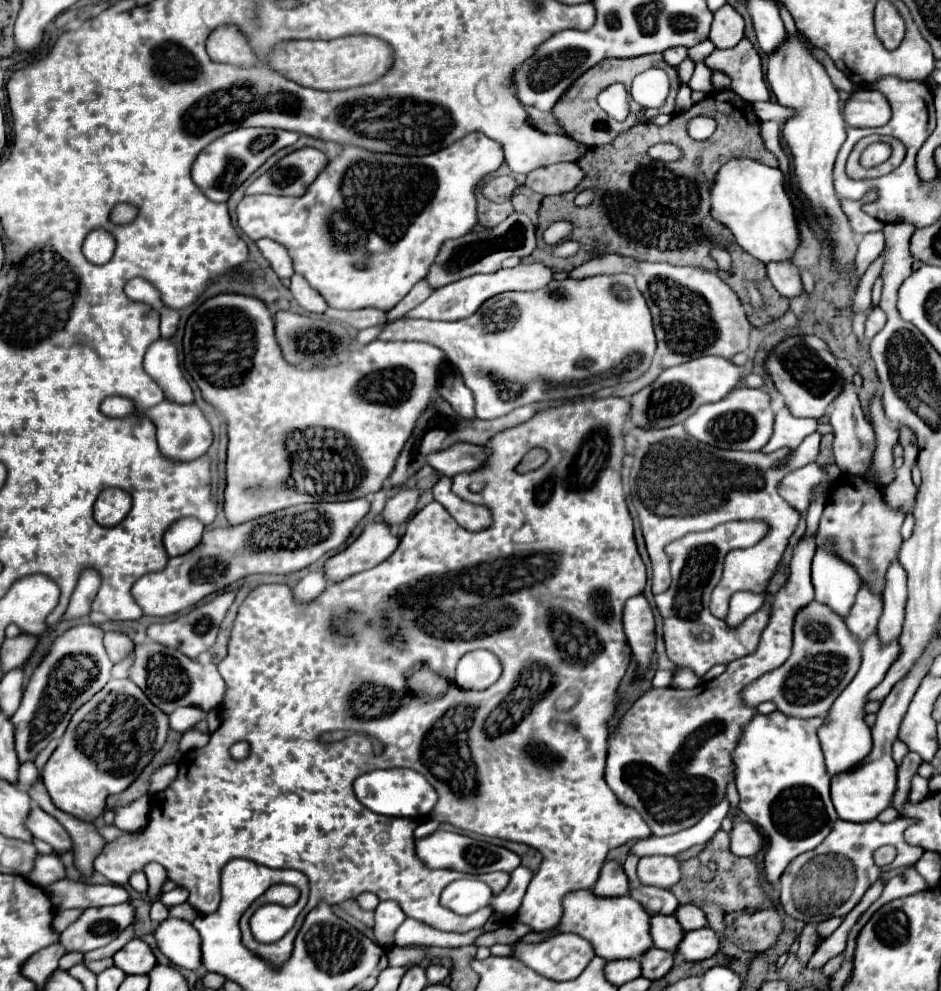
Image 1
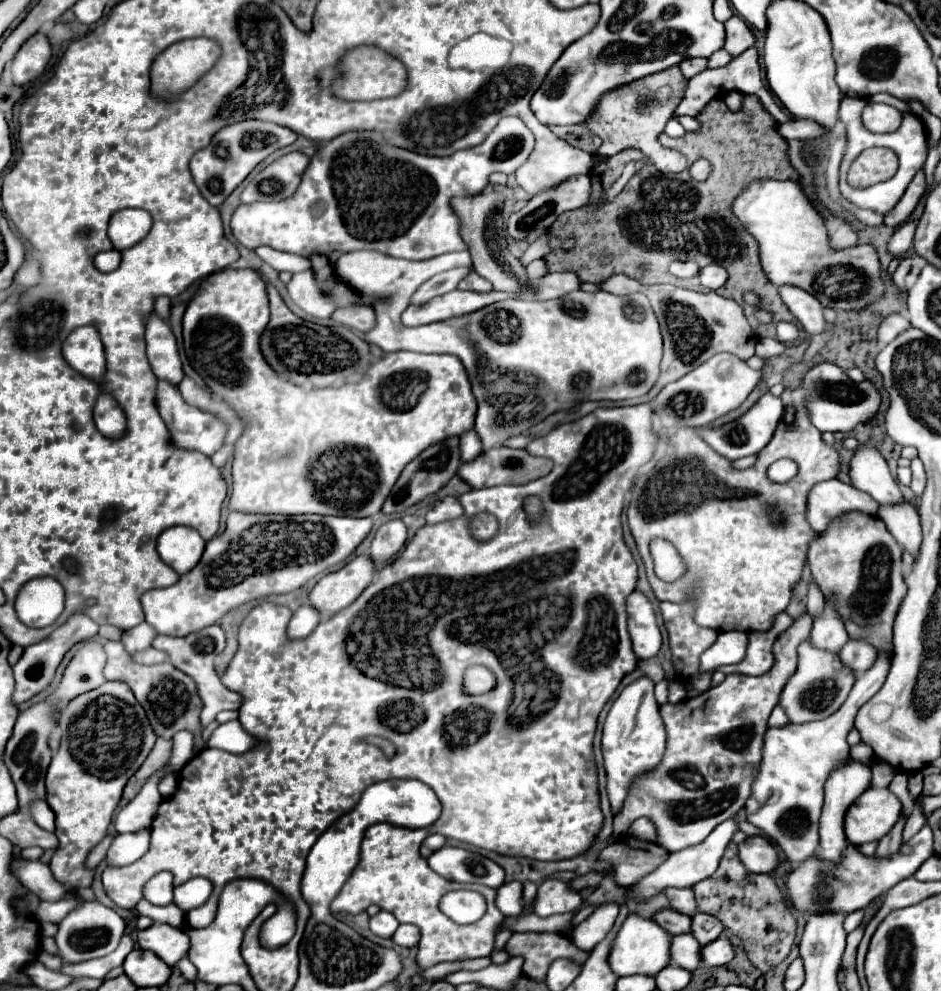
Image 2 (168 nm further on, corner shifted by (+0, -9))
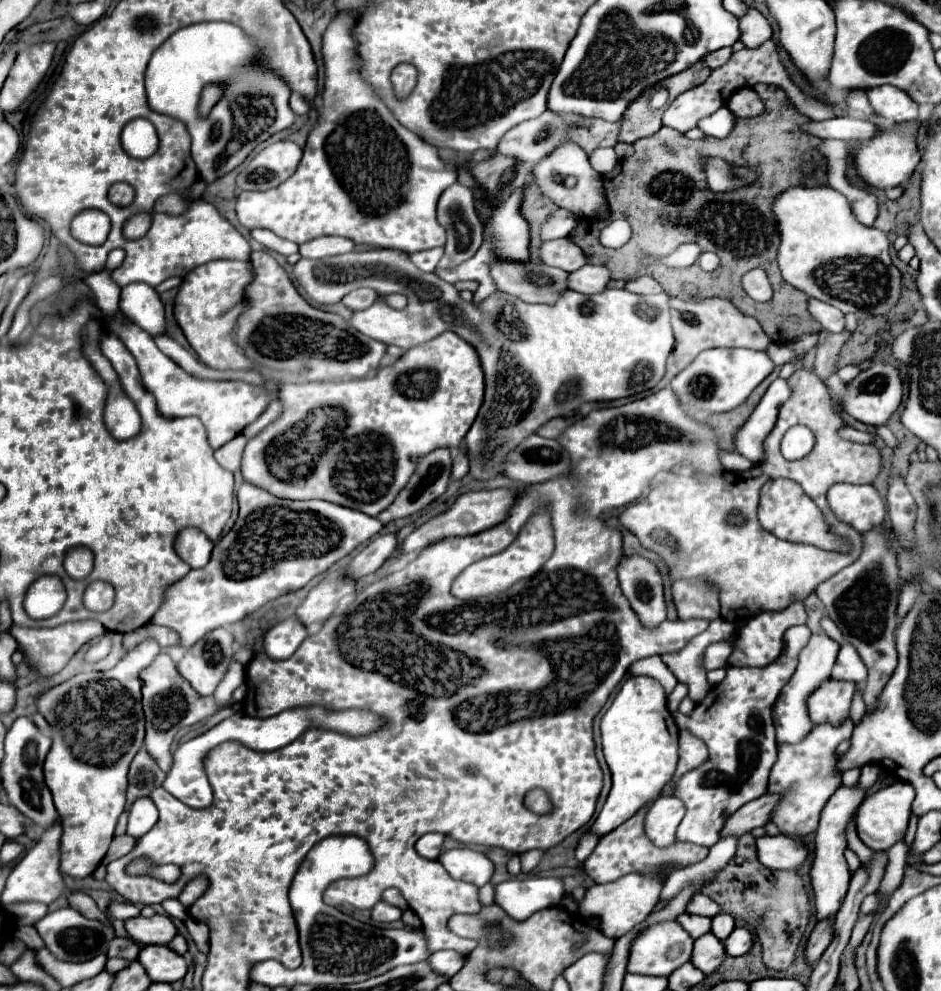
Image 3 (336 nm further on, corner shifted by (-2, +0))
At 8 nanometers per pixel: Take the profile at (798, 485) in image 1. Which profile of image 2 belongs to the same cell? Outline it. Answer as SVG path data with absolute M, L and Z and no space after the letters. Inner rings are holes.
M840 480L820 482L810 490L808 496L808 522L816 532L822 532L830 526L834 518L846 516L850 512L876 514L878 502L870 494L860 492L858 488L844 484Z

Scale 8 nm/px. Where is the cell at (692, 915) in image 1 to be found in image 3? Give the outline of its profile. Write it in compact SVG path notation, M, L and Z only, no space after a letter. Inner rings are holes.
M718 913L716 917L712 917L712 933L718 939L726 939L734 929L734 919L728 913Z

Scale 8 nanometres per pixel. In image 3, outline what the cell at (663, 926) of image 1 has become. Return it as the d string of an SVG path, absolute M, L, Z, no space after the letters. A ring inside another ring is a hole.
M706 933L694 941L692 949L692 963L702 971L702 973L712 973L712 969L718 969L724 957L724 947L722 941L716 939L712 933Z

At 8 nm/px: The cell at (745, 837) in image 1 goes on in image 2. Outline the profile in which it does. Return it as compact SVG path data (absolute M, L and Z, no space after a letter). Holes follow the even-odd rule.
M764 836L746 838L738 848L740 848L740 860L746 864L750 872L770 874L780 864L780 854L776 846L772 846Z

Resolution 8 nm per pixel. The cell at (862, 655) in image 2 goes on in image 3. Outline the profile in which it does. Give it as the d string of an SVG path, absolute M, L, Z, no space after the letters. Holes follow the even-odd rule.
M846 643L840 647L836 665L832 669L832 677L834 679L842 679L842 681L866 681L868 677L868 669L864 665L864 661L860 659L860 655L856 653L856 649Z

